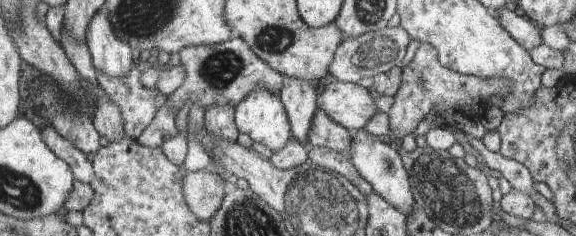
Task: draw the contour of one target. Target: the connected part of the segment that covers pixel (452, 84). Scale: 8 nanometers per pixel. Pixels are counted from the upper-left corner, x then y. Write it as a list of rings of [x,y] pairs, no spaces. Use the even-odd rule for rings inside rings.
[[[421,43],[414,53],[413,59],[404,67],[404,85],[398,91],[388,111],[390,117],[390,136],[393,143],[403,139],[405,135],[414,134],[421,125],[422,119],[430,113],[440,113],[449,119],[453,113],[460,113],[470,119],[479,120],[491,111],[492,97],[505,97],[512,89],[510,79],[482,79],[470,74],[460,74],[444,67],[440,63],[438,51],[428,43]],[[422,78],[422,83],[418,79]]]

